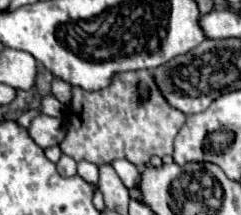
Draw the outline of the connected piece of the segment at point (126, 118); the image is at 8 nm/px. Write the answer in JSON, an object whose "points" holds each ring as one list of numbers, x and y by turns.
{"points":[[137,70,117,74,111,86,97,92,73,88,71,116,67,106,67,120,69,130,59,148,75,162,87,160,103,164,123,158,141,166,149,162,151,156,165,156,173,152,173,138,185,124,185,114,167,104,149,70]]}

